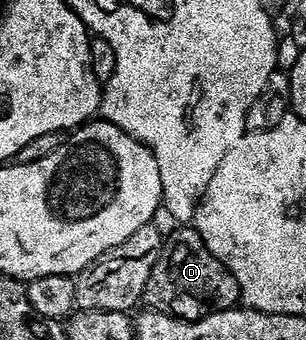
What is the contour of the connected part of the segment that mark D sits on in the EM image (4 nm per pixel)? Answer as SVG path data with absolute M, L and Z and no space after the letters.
M180 227L164 242L164 250L150 275L143 304L149 310L178 317L182 321L201 321L212 313L235 309L241 304L238 279L206 247L192 227Z

